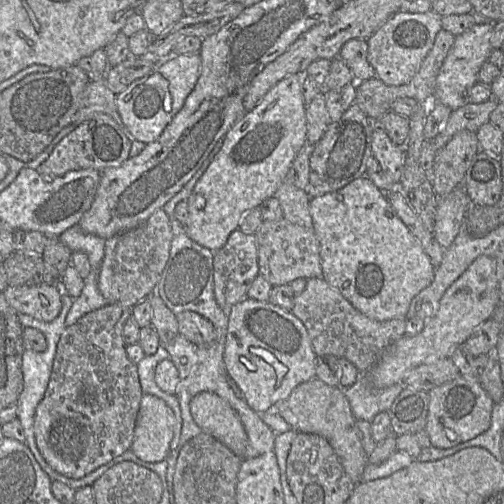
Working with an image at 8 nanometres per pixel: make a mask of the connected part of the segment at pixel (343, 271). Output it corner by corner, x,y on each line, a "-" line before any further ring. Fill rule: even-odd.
362,176
337,191
311,198
310,214
320,245
322,278
367,317
376,321
404,319
413,297
433,281
435,267
419,240
398,217
385,193
367,176

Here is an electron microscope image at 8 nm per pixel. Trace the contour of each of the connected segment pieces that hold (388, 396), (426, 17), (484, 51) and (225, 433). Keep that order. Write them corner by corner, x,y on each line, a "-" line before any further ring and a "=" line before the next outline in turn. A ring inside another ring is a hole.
360,374
353,386
342,389
354,418
357,421
371,423
377,414
389,410
403,387
400,383
384,389
377,389
370,383
368,376
=
432,10
425,13
398,11
390,17
385,24
367,39
367,60
374,68
376,77
391,86
400,86
408,83
417,73
424,58
431,50
437,33
442,29
441,21
442,16
=
493,23
474,24
462,34
455,36
454,43
448,51
436,78
432,101
439,102
452,111
470,103
470,93
473,86
478,82
478,73
493,50
490,44
=
200,392
191,401
191,414
203,433
222,442
238,457
244,457
248,436
237,412
226,400
213,392

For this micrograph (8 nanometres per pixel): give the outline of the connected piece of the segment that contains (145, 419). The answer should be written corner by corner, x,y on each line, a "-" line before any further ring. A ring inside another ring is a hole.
143,394
131,450
145,462
160,462
171,453
176,418
161,398

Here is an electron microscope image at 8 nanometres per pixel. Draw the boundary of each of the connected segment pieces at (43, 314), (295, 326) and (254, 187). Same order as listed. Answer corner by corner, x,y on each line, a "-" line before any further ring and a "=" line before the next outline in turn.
58,282
8,286
3,294
18,314
27,314
43,322
53,321
62,308
62,289
=
248,296
231,308
228,315
224,364
228,376
235,381
253,411
275,411
278,404
287,399
297,386
315,378
316,357
306,327
291,311
269,301
261,302
=
300,74
285,77
275,84
260,103
231,127
224,137
221,150
216,154
205,173
196,183
187,199
189,218
188,236
201,246
217,251
227,242
230,234
238,229
243,216
251,209
274,196
286,179
292,162
307,143
306,104
300,84

